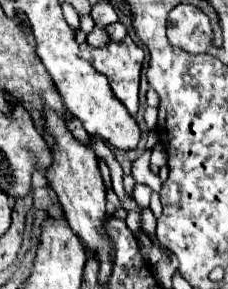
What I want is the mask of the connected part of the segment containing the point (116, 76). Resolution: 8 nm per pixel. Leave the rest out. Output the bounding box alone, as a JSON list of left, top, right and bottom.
[80,37,144,115]

